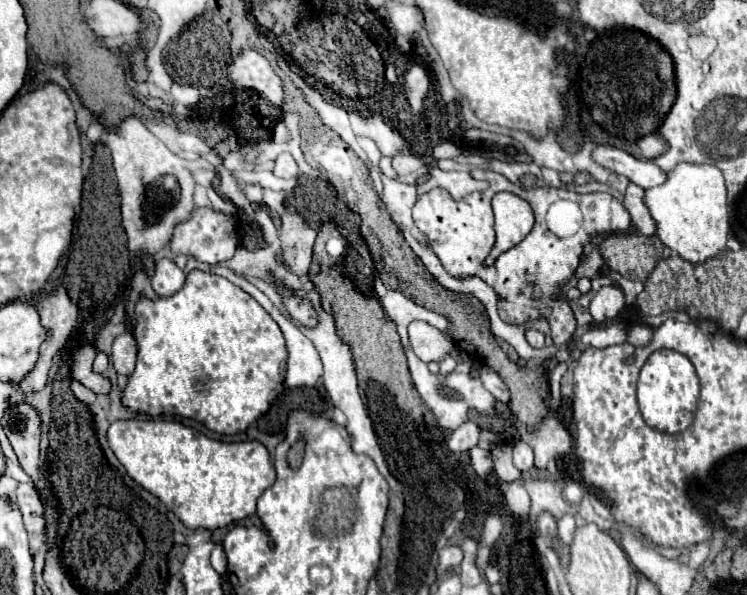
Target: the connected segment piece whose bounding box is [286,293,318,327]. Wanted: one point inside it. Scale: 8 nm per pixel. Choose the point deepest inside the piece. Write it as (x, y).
(302, 310)

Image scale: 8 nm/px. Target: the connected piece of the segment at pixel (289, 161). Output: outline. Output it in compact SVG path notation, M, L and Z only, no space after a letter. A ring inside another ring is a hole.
M280 153L278 159L276 159L276 167L274 167L274 175L276 177L298 177L298 167L296 167L296 161L292 159L290 153Z

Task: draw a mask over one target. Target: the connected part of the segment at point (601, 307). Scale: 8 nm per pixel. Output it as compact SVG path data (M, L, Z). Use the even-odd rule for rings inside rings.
M614 285L610 287L600 287L598 293L592 297L590 301L590 315L594 321L602 323L602 321L608 321L608 319L614 319L622 307L624 307L624 293L622 289L616 289Z

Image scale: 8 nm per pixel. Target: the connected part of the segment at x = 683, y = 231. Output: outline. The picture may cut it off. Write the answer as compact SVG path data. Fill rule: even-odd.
M678 163L666 173L662 185L644 191L644 205L656 223L656 237L682 259L702 263L726 249L730 215L726 207L726 185L718 167Z

